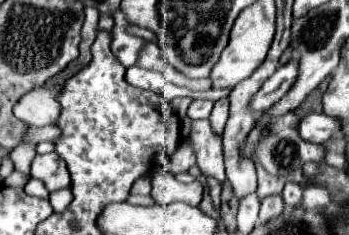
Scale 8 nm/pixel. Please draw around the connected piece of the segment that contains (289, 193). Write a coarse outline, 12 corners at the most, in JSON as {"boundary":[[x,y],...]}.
{"boundary":[[288,182],[282,192],[282,200],[288,208],[300,204],[300,184]]}

